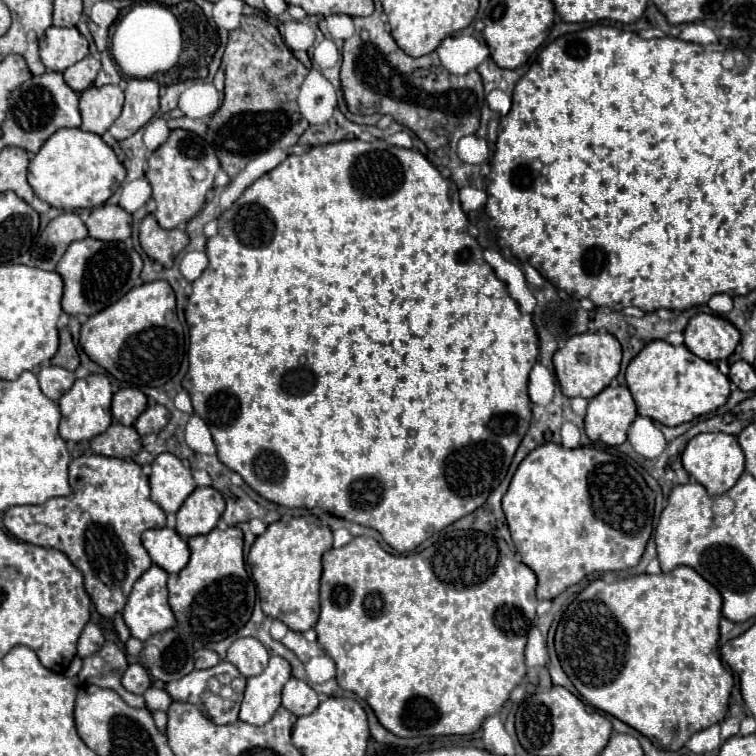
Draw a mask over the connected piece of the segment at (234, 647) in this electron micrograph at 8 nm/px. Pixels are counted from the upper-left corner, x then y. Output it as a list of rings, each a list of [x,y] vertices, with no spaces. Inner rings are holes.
[[[237,638],[227,650],[227,660],[233,666],[237,666],[237,670],[243,676],[251,678],[263,672],[263,668],[267,666],[269,654],[257,638]]]

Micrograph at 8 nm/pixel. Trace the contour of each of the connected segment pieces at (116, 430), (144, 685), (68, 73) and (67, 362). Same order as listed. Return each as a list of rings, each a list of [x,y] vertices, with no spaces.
[[[111,424],[103,434],[95,436],[89,444],[93,452],[101,456],[133,458],[141,450],[141,436],[131,426]]]
[[[137,662],[129,664],[129,668],[123,674],[123,680],[121,682],[133,694],[143,694],[151,686],[151,678],[149,678],[147,670],[141,664],[137,664]]]
[[[85,56],[81,62],[69,66],[63,72],[63,76],[65,76],[65,82],[75,92],[83,92],[83,90],[87,90],[93,84],[93,80],[95,80],[99,70],[101,70],[101,62],[97,58],[93,58],[93,56]]]
[[[63,328],[59,332],[59,350],[57,354],[51,358],[51,362],[55,366],[63,366],[67,370],[75,370],[79,366],[79,354],[77,354],[77,348],[73,344],[73,338],[71,338],[71,332],[67,328]]]

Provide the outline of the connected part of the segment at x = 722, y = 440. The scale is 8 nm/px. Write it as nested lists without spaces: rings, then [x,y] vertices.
[[[723,432],[697,434],[695,438],[689,440],[683,452],[683,466],[689,472],[689,476],[693,476],[699,484],[709,488],[711,496],[717,496],[717,494],[725,494],[731,486],[735,486],[739,476],[745,472],[745,456],[737,438],[731,434],[723,434]]]

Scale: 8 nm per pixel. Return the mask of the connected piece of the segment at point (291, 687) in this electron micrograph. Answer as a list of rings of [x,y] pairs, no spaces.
[[[291,678],[283,688],[281,704],[295,716],[305,716],[319,706],[319,694],[307,682],[299,678]]]

